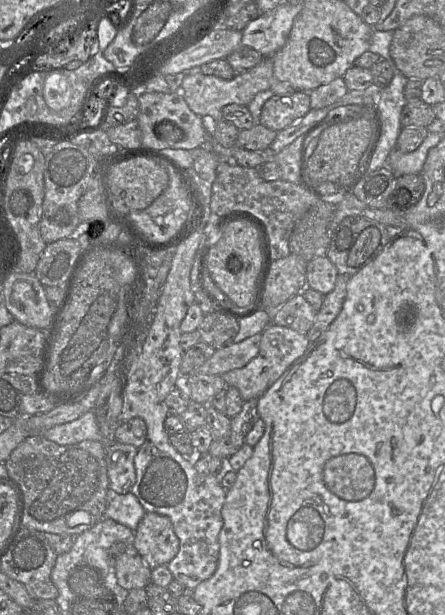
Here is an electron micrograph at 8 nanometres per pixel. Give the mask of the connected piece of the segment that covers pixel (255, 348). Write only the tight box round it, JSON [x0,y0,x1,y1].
[194,334,261,375]

